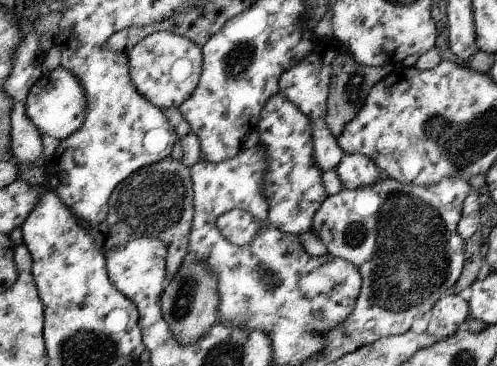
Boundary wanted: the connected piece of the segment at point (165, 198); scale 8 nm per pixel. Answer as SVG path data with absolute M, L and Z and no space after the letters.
M166 157L159 163L148 165L132 173L112 193L110 209L104 223L94 225L80 222L86 234L91 234L100 245L100 251L106 251L116 245L125 245L132 239L150 237L160 239L168 246L170 254L167 261L167 278L179 273L181 266L189 256L191 228L194 224L194 190L191 171L181 161Z

